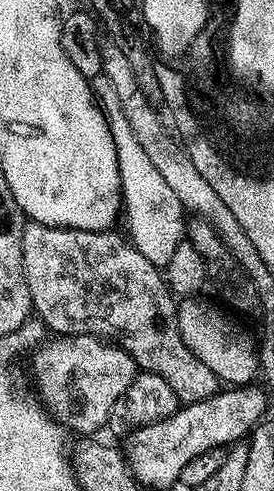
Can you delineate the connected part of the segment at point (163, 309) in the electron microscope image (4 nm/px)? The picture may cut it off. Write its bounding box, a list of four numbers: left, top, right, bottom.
[22,222,220,402]

